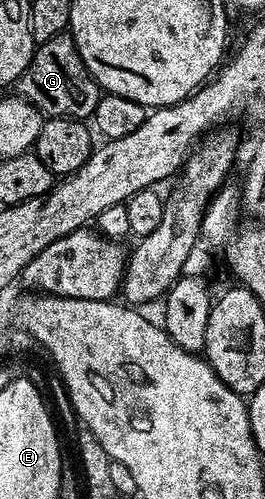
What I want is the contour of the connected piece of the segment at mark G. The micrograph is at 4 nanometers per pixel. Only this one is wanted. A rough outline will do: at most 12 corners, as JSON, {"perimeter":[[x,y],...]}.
{"perimeter":[[68,33],[40,43],[16,93],[88,119],[103,93]]}

